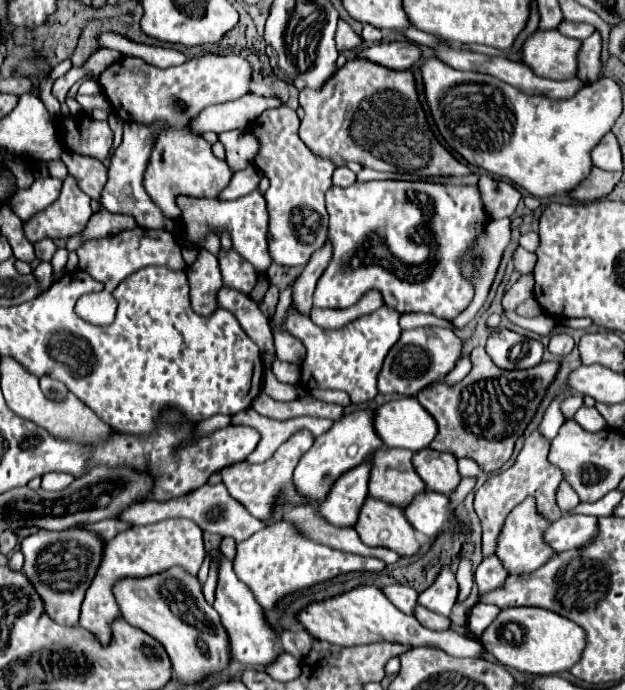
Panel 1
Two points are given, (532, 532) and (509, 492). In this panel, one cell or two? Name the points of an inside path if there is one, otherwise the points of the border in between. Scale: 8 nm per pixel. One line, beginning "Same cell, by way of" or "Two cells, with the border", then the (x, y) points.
Two cells, with the border (495, 554), (498, 534), (506, 518), (524, 500), (534, 499), (536, 512), (539, 512), (539, 515), (550, 523)

